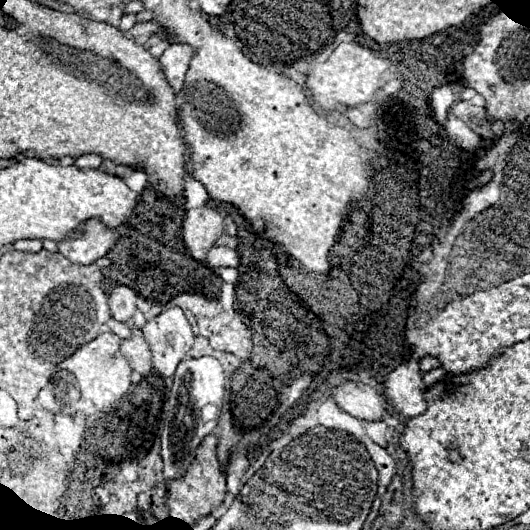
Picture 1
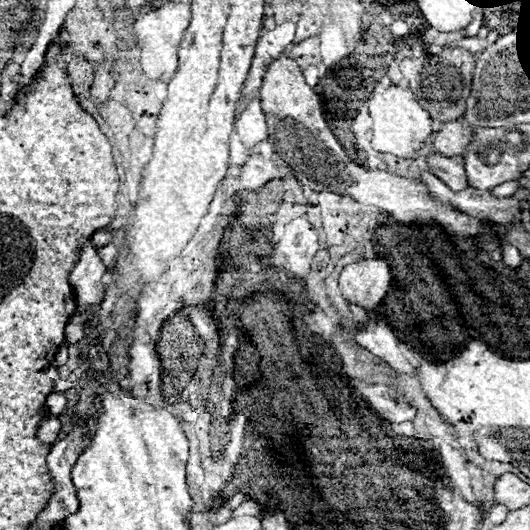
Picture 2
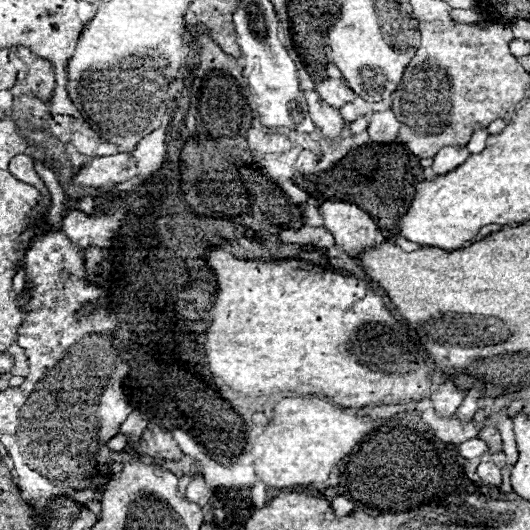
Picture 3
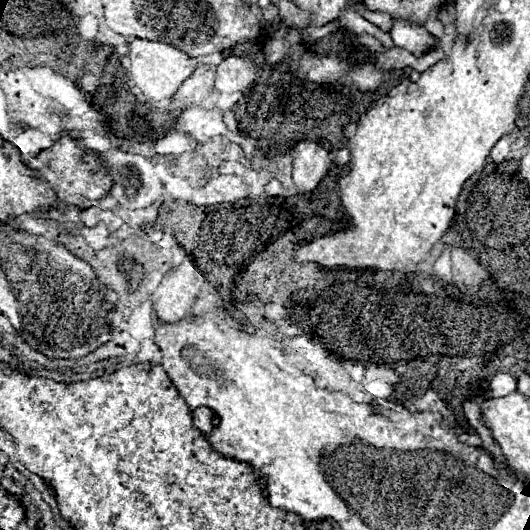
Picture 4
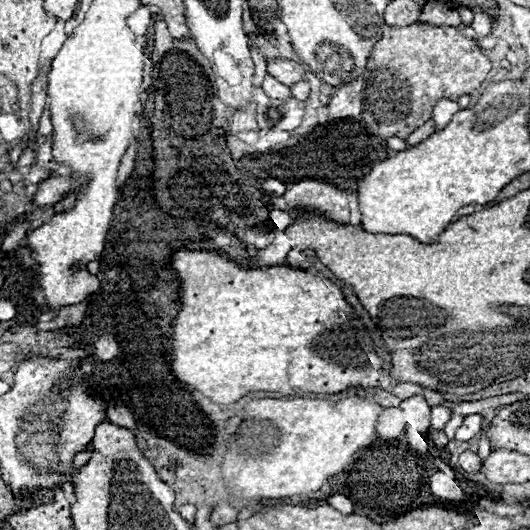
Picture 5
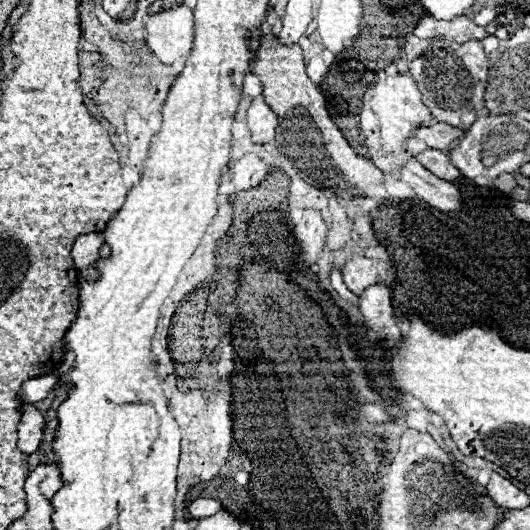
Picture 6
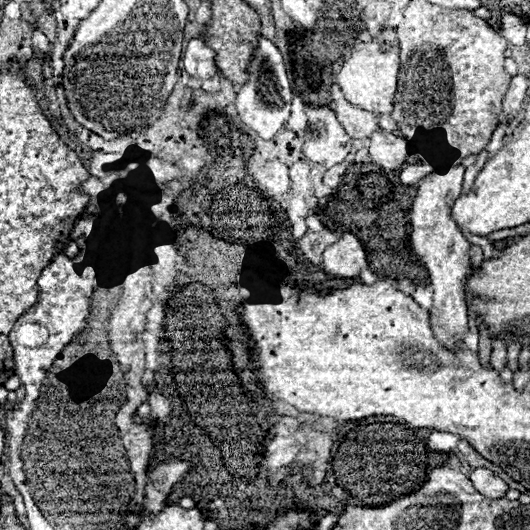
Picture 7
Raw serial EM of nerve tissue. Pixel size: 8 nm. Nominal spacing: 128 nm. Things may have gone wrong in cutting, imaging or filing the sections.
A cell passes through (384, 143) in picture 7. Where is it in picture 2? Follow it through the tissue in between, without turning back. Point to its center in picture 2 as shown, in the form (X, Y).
(450, 170)

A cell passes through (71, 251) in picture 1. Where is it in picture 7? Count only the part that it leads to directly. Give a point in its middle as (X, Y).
(436, 240)

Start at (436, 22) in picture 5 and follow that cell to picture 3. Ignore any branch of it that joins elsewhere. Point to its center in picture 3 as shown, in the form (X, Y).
(519, 48)

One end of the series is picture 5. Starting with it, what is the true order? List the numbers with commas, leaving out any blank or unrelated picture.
5, 3, 1, 7, 4, 6, 2

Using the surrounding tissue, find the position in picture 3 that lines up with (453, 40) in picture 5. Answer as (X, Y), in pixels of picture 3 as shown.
(488, 57)

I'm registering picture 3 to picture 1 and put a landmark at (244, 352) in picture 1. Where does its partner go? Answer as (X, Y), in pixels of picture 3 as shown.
(257, 154)

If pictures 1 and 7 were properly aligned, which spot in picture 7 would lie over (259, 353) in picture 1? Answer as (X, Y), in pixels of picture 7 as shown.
(233, 167)

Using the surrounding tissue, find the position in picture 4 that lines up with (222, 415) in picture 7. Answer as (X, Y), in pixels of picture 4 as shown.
(401, 336)

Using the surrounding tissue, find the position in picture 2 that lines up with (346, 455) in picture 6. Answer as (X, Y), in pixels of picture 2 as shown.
(354, 454)

